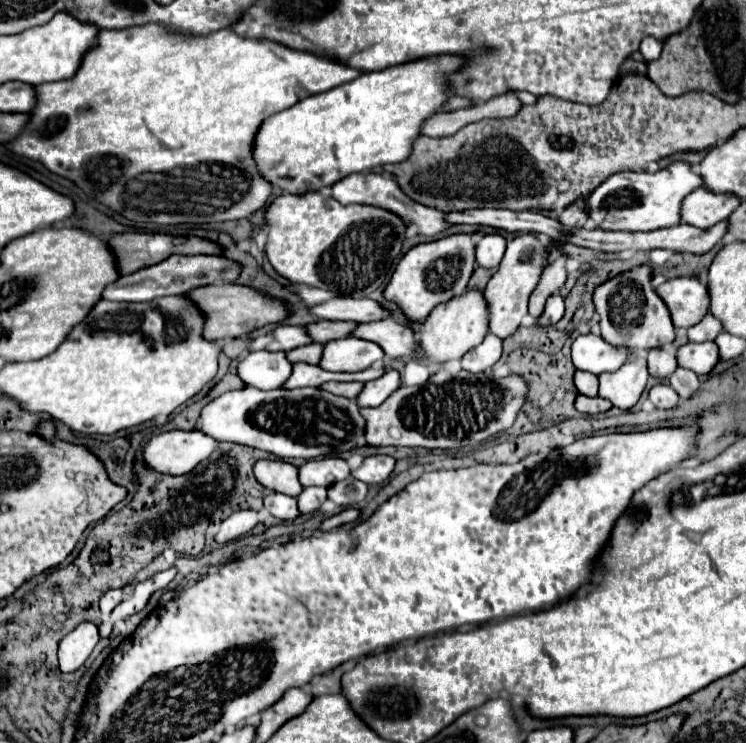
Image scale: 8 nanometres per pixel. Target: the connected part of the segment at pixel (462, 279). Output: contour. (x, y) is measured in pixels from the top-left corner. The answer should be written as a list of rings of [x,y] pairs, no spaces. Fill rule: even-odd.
[[[450,235],[432,243],[412,247],[396,265],[390,283],[384,289],[384,299],[396,303],[410,323],[422,321],[430,311],[466,291],[468,279],[474,271],[474,243],[470,235]]]

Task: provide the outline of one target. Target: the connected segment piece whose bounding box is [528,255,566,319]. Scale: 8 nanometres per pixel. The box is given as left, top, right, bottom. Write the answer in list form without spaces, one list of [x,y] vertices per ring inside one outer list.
[[[560,255],[544,269],[544,275],[540,277],[540,285],[536,285],[536,289],[532,291],[530,301],[528,301],[528,313],[532,319],[538,319],[542,315],[546,299],[564,285],[564,281],[566,281],[564,263],[566,263],[566,257]]]

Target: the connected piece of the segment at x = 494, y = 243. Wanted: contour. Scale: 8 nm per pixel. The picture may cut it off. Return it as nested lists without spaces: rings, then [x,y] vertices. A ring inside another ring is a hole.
[[[486,235],[482,241],[476,245],[476,263],[484,269],[498,267],[506,251],[506,239],[500,235]]]

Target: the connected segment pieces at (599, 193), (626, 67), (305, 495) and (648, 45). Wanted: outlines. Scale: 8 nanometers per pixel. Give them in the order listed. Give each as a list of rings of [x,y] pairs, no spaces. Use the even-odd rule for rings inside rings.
[[[674,161],[668,169],[658,171],[654,175],[650,173],[616,173],[610,179],[606,179],[584,203],[584,209],[588,213],[588,217],[596,223],[598,229],[604,231],[656,231],[656,229],[664,229],[664,227],[674,227],[676,223],[680,223],[680,203],[682,199],[692,193],[694,189],[698,189],[702,185],[702,177],[692,173],[690,165],[684,161]]]
[[[627,59],[619,70],[619,77],[623,77],[629,73],[638,73],[642,75],[646,75],[647,67],[646,63],[634,61],[633,59]]]
[[[308,487],[302,489],[298,499],[298,511],[300,513],[314,513],[326,499],[326,487]]]
[[[646,37],[642,43],[640,43],[640,49],[638,49],[644,57],[644,61],[654,61],[660,57],[660,51],[662,51],[662,43],[656,41],[654,37]]]

